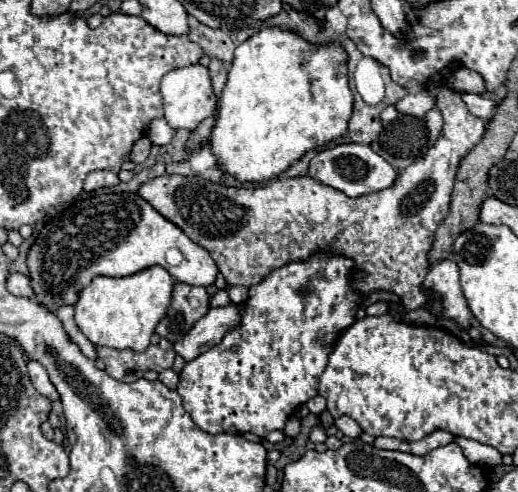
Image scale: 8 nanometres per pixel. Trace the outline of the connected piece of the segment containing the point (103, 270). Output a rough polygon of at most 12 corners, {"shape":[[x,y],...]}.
{"shape":[[138,194],[76,200],[26,264],[50,312],[154,264],[212,286],[202,246]]}

